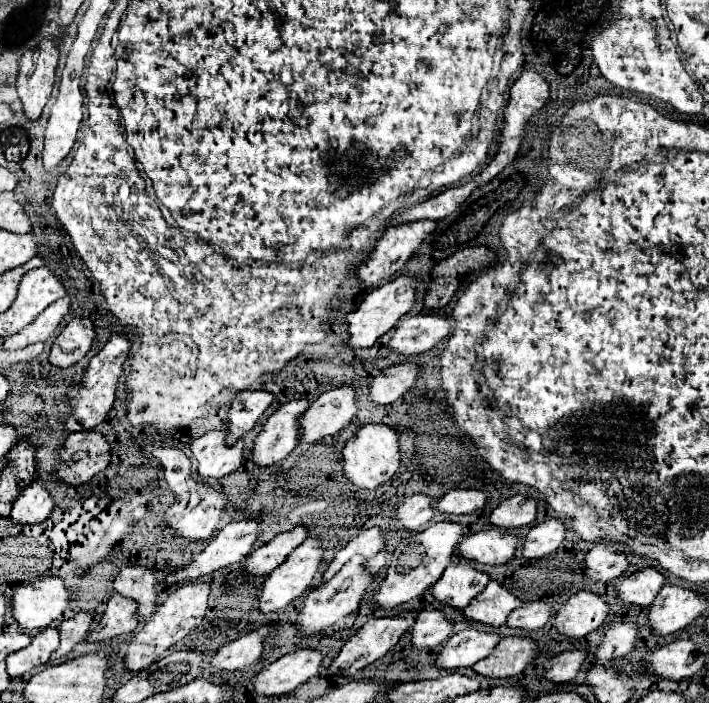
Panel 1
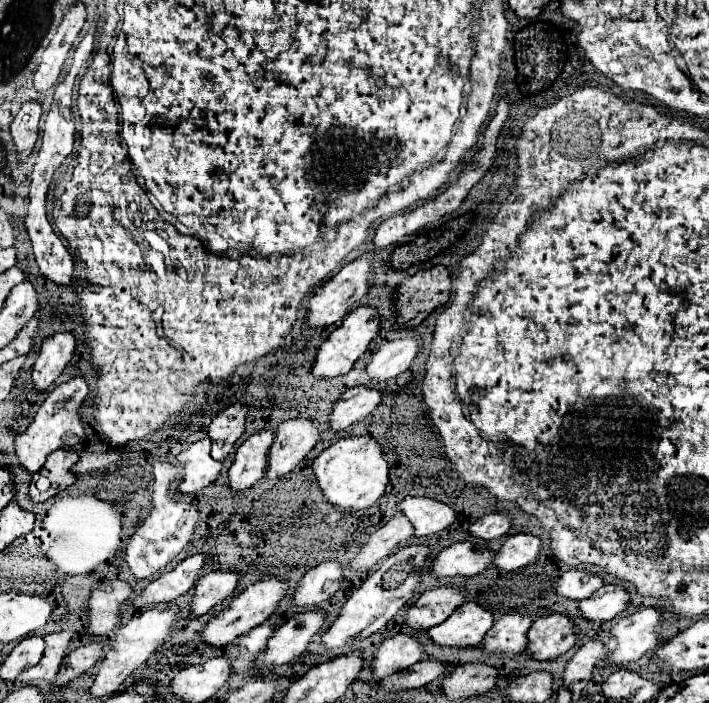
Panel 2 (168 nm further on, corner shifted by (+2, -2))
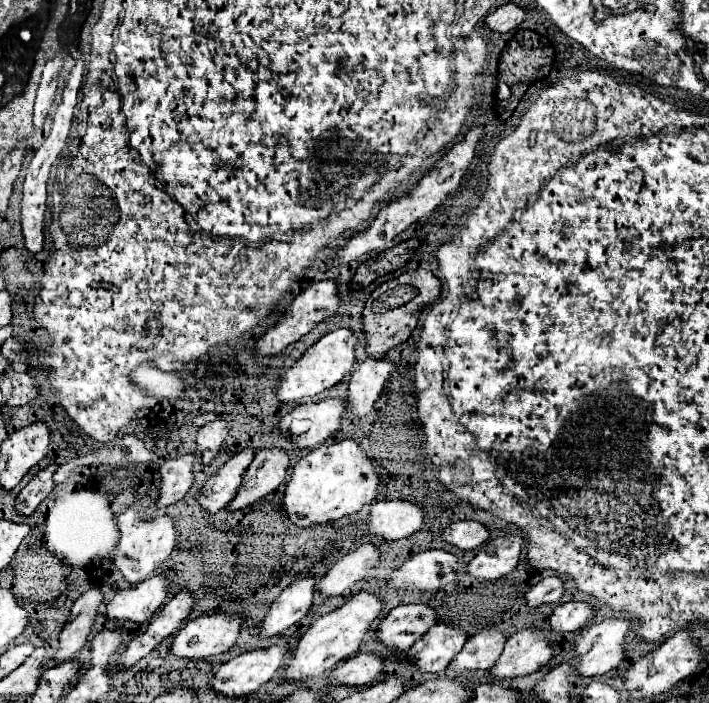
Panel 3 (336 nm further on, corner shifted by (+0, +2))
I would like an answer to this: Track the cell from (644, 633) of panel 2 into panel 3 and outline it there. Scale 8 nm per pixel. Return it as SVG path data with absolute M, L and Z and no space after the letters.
M608 618L608 620L602 620L600 624L586 626L574 640L574 648L578 654L578 662L576 662L578 672L582 676L600 676L620 666L622 660L626 658L626 636L630 628L632 628L630 618Z

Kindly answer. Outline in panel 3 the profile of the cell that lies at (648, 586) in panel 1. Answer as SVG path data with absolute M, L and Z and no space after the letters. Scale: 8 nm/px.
M564 602L554 608L550 626L556 632L576 632L596 616L596 608L588 602Z

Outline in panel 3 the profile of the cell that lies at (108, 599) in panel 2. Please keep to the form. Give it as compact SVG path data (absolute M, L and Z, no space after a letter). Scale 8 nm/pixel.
M100 588L86 590L72 606L72 614L60 634L60 650L54 654L56 660L72 660L74 654L84 648L88 634L92 632L94 620L100 614L104 594Z

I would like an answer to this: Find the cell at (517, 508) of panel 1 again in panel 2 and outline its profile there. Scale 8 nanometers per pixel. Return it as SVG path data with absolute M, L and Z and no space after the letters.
M488 514L478 518L468 526L468 534L472 538L482 538L482 540L494 540L502 538L510 530L510 520L502 514Z

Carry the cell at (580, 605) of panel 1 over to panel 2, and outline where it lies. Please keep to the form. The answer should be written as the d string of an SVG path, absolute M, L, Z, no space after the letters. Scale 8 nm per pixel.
M550 614L536 618L528 630L528 646L524 654L534 660L560 658L576 644L574 624L566 614Z

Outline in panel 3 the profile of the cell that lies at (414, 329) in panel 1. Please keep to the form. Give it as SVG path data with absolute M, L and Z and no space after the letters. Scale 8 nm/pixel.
M368 358L352 370L348 398L352 416L362 416L374 406L380 388L390 380L390 372L396 368L396 362L390 358Z

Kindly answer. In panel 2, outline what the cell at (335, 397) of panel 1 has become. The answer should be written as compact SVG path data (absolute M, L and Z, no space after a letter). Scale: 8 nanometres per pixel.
M304 418L282 422L268 450L268 468L264 480L282 478L284 474L292 472L314 448L318 438L320 434L316 430L316 422Z

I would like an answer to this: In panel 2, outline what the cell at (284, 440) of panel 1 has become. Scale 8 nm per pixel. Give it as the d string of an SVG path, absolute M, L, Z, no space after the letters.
M262 430L246 438L242 446L236 450L234 462L228 468L228 486L232 492L248 490L258 480L262 480L262 472L266 470L266 452L270 450L270 440L274 440L274 432Z

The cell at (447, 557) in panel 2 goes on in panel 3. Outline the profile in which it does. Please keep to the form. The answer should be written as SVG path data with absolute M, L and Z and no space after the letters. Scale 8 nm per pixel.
M426 550L390 574L388 586L398 590L436 590L456 580L460 558L446 550Z

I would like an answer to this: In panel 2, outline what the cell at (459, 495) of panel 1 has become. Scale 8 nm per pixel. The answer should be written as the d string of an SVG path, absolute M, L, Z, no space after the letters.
M404 498L398 510L410 520L414 536L436 534L456 520L456 512L434 498Z

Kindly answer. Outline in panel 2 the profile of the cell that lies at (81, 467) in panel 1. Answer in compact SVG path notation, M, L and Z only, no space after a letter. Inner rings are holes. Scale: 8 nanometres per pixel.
M56 450L48 456L46 464L40 468L38 474L32 474L32 482L28 486L28 496L34 502L44 502L48 498L52 498L54 494L66 490L70 484L76 482L76 476L70 472L70 468L78 462L78 454L72 450ZM36 476L38 478L48 478L50 480L50 488L46 492L36 488Z

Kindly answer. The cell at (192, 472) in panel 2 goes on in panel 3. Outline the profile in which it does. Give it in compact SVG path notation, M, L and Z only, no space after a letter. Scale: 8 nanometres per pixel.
M184 454L178 458L168 460L160 468L160 478L162 478L162 490L156 506L170 506L178 500L182 500L188 490L194 484L194 466L200 464L200 454Z

